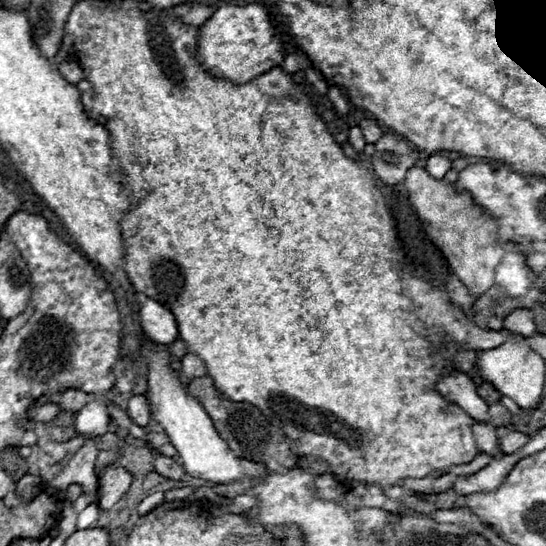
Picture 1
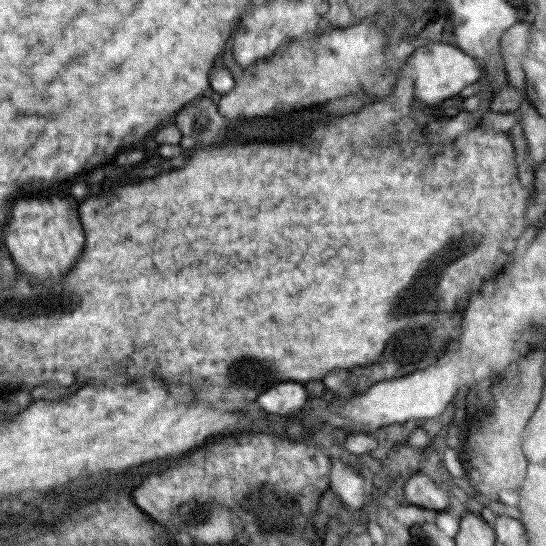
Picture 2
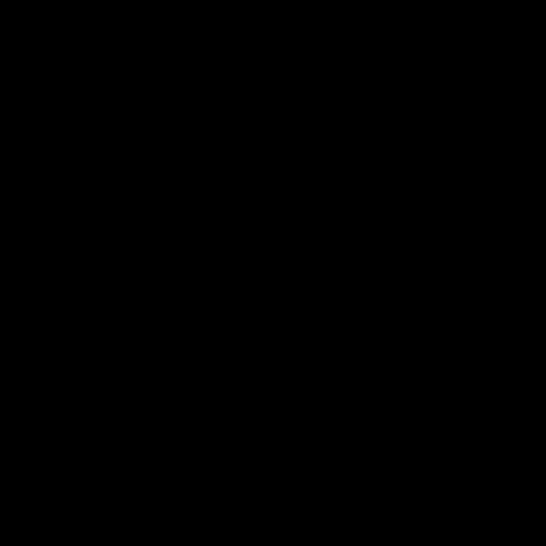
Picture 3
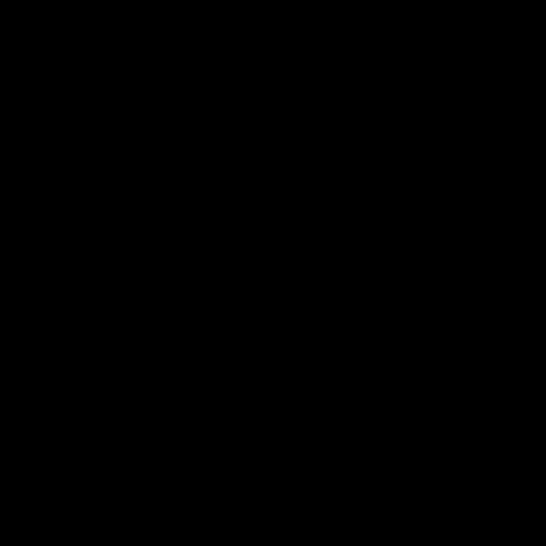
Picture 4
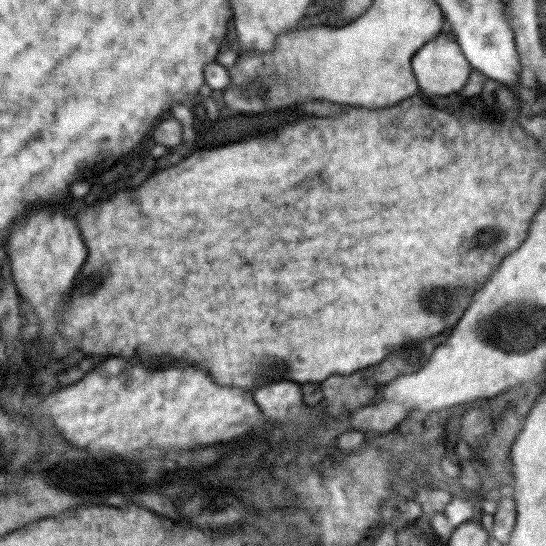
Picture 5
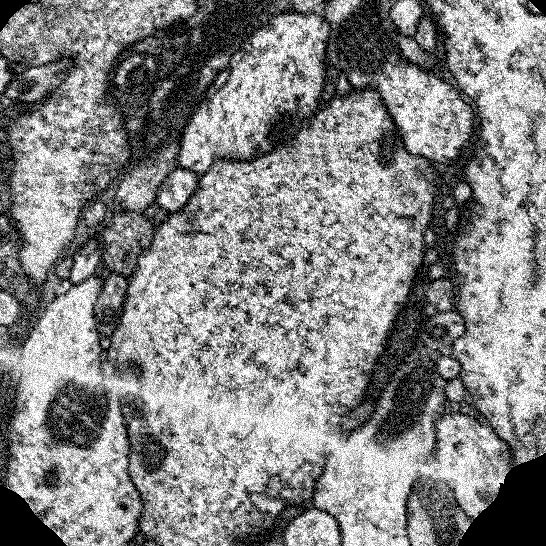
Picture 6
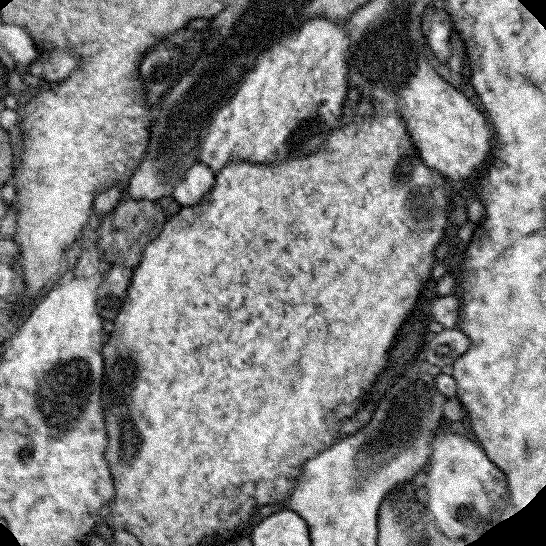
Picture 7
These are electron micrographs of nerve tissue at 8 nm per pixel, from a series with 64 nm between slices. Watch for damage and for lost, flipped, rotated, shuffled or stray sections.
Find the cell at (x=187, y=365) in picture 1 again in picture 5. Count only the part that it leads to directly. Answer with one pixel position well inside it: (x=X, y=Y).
(x=340, y=393)

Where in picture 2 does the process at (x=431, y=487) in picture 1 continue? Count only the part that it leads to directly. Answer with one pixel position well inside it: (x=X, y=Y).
(x=525, y=165)

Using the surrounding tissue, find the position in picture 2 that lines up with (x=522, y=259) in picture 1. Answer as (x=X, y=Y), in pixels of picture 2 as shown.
(x=338, y=32)

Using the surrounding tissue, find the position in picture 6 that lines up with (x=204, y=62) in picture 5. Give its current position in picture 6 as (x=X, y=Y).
(x=466, y=369)

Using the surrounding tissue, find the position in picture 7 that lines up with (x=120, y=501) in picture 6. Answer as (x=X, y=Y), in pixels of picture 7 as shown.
(x=93, y=484)

